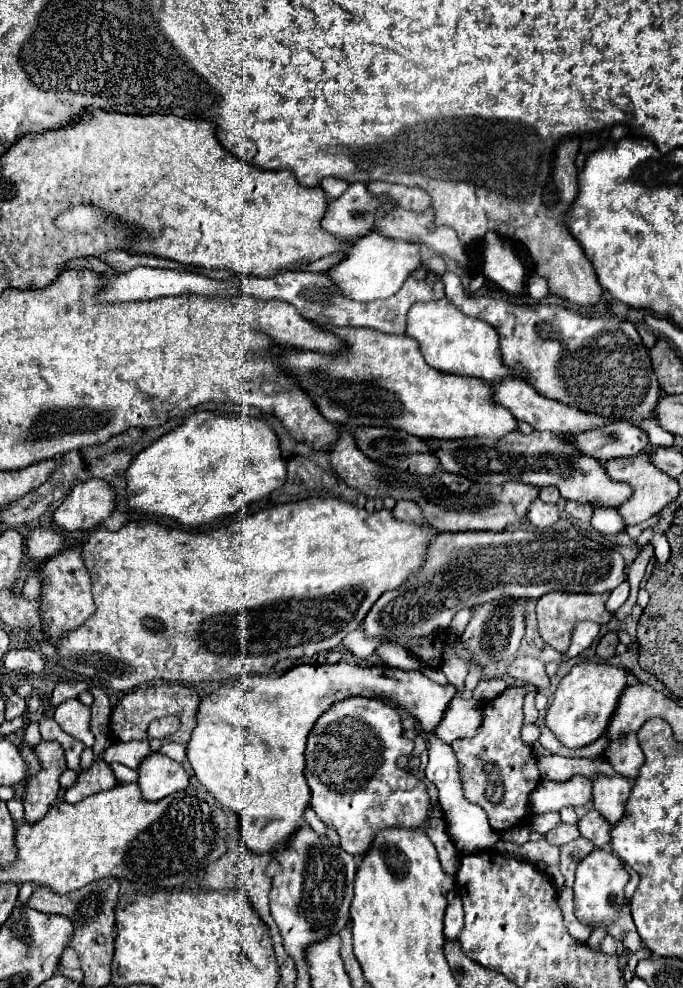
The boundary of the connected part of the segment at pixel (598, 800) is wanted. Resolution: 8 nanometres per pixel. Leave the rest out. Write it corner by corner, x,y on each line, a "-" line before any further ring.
600,775
592,781
592,785
594,809
600,811
610,825
614,825
624,815
624,805
630,795
630,779
624,779
622,775

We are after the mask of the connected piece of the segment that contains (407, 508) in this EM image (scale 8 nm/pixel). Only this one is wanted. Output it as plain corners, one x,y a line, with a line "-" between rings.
398,501
392,513
394,513
394,517
400,519
400,521
410,521
410,523
418,523
418,525
428,525
428,521
422,517
420,507
416,507
416,503

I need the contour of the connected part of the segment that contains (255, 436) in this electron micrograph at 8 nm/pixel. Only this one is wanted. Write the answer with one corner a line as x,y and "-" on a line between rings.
200,411
200,413
192,413
180,427
172,429
170,433
162,435
158,441
154,441
148,449
144,449
132,463
132,467
128,469
128,503
134,511
138,513
146,513
146,515
162,515
162,517
172,517
176,521
180,521
182,525
188,525
190,528
196,527
196,525
206,525
206,523
212,523
214,519
218,517
229,516
238,513
244,506
247,507
253,502
270,495
274,489
280,489
286,481
286,459
282,457
282,451
280,451
280,441
274,433
274,429
258,419
258,417
252,417
252,415
230,415
219,411

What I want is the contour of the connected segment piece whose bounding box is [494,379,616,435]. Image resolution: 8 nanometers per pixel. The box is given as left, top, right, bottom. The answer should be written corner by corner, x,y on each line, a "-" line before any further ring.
504,379
504,383
494,383
494,393
496,393
496,401
504,407
508,407
512,413
516,413
516,419
530,423
536,431
552,431
558,435
578,435
596,427
604,427
612,421
616,421
614,417
602,417
602,415
594,415
594,413
584,413
572,405
548,399
544,395
540,395
534,387
530,387
526,381
520,379

